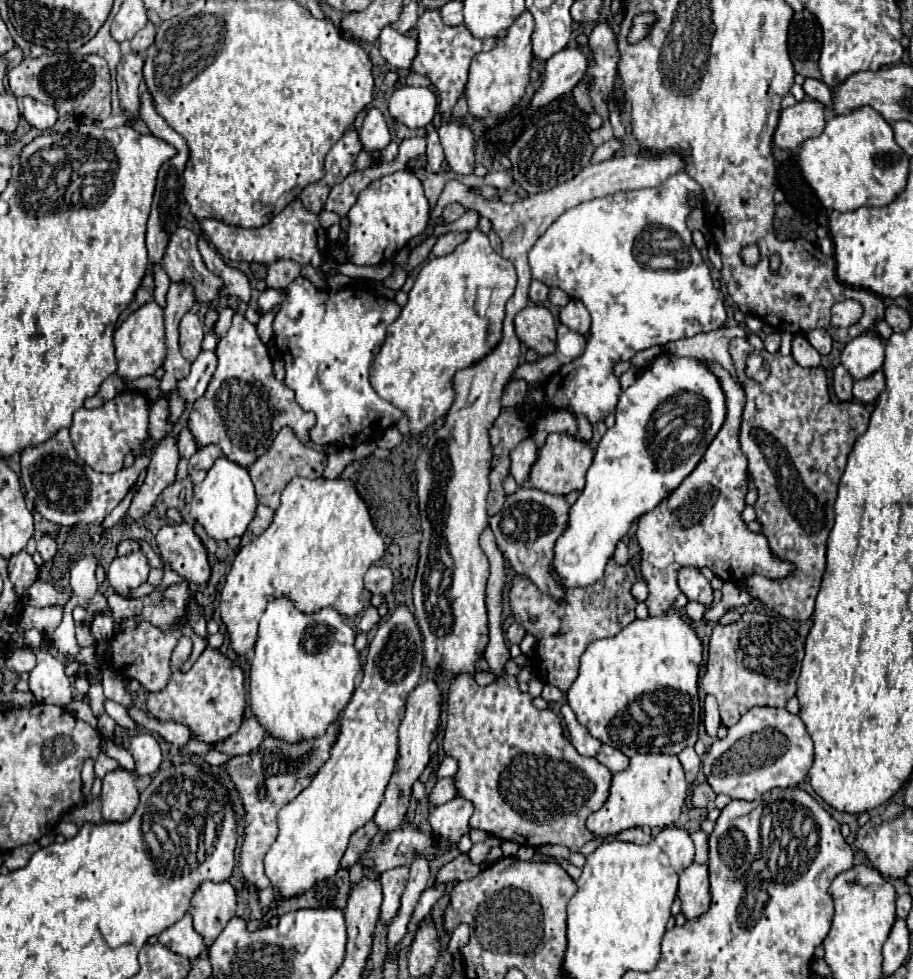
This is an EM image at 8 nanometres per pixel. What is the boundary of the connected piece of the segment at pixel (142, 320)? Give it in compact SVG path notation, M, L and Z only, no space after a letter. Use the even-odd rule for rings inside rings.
M152 300L146 302L142 308L132 312L122 326L114 332L114 348L116 348L116 360L120 378L124 380L136 380L142 376L154 374L166 358L166 344L164 344L164 310Z

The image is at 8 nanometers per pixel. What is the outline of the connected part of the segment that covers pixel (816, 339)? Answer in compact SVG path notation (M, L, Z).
M826 328L810 330L810 332L806 334L806 338L808 338L808 342L810 342L820 354L828 354L830 348L832 348L832 338L830 338L830 334L828 334Z

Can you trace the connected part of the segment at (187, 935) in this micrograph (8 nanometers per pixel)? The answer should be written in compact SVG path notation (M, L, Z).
M184 914L182 920L172 924L170 928L166 928L158 936L158 942L168 946L172 952L176 952L184 958L190 958L190 960L196 960L206 950L202 936L192 928L192 916L190 914Z

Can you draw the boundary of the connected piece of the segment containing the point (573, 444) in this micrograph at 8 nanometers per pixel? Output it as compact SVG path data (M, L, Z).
M548 434L544 446L538 450L538 460L534 462L528 482L532 488L548 492L548 494L568 494L572 490L584 488L586 470L590 468L594 458L594 446L590 442L584 442L580 438L574 438L570 434Z

